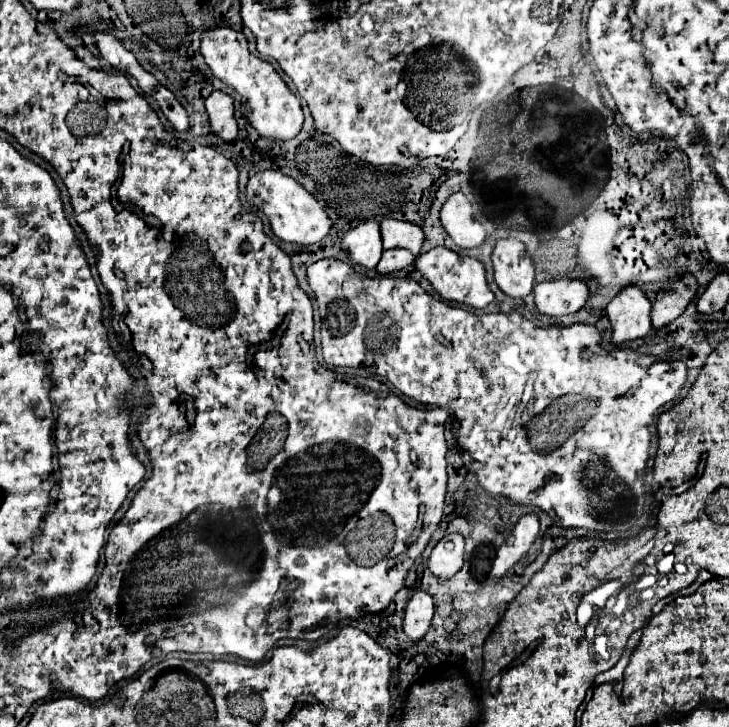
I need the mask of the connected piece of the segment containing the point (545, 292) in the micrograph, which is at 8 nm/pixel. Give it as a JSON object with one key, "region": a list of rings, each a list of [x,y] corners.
{"region":[[[551,279],[535,285],[535,305],[543,315],[563,317],[577,313],[589,299],[589,287],[579,279]]]}

